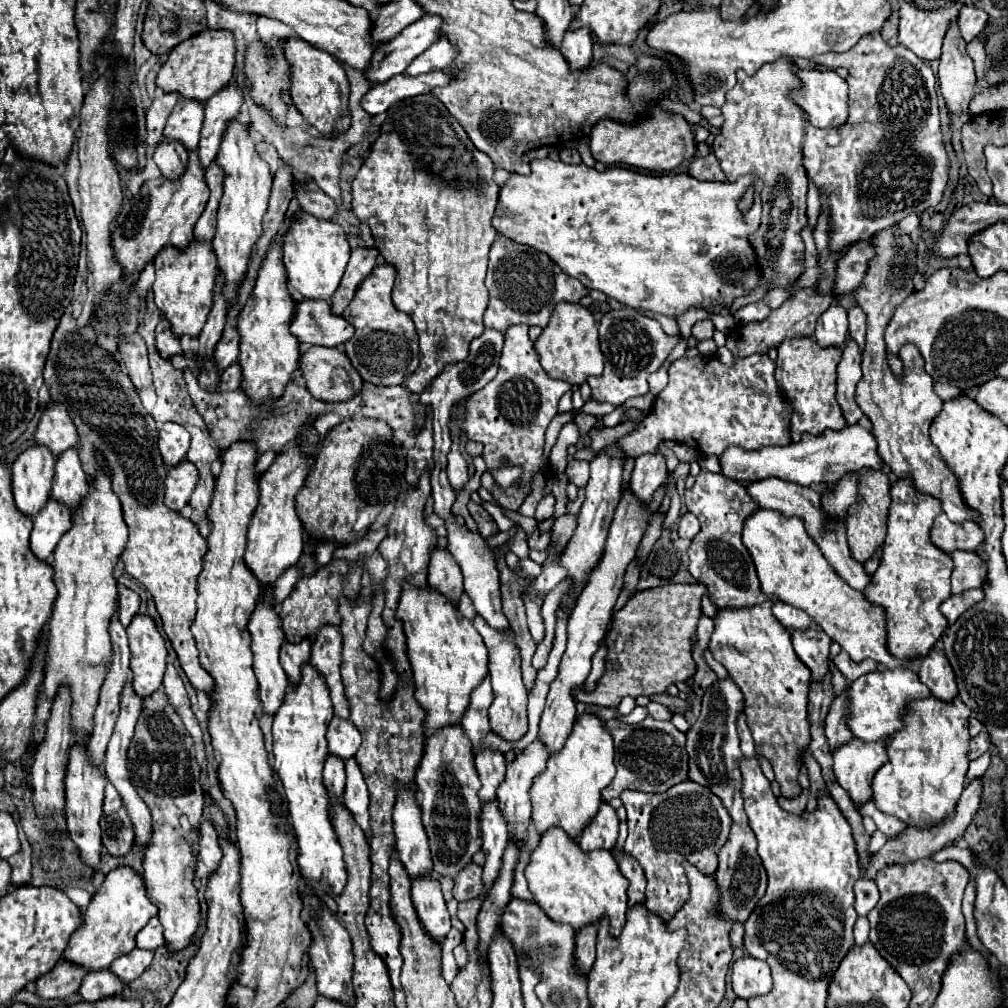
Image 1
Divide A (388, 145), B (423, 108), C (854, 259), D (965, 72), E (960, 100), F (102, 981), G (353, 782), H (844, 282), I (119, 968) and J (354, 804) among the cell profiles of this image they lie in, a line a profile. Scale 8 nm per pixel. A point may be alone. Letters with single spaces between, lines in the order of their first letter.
A B
C H
D E
F
G J
I

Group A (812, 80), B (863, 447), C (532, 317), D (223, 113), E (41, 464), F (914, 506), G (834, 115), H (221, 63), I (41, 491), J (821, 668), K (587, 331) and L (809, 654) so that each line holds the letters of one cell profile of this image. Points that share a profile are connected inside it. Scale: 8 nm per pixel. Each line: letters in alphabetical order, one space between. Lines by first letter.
A G
B
C
D
E I
F
H
J L
K

